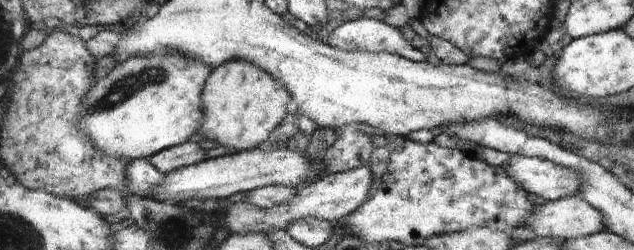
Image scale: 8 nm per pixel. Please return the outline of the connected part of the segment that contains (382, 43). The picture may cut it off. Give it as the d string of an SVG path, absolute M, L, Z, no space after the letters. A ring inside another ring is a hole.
M360 17L339 24L329 34L327 43L343 51L386 51L411 61L426 61L427 58L404 39L399 27L376 18Z

